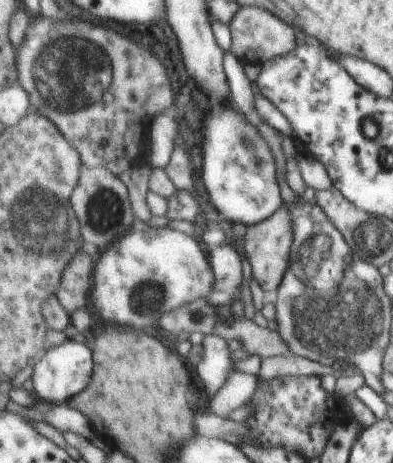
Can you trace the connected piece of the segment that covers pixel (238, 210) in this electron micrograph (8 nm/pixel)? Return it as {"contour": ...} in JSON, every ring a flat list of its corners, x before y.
{"contour":[[236,106,220,109,214,116,208,114,200,178,221,218,237,227,258,225,285,203,280,184,276,184,276,154,272,154,268,142]]}

